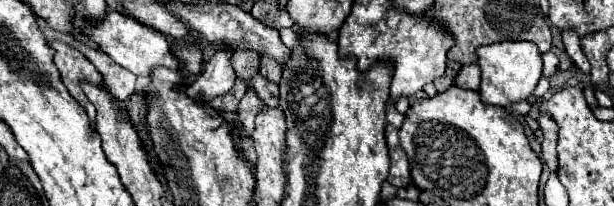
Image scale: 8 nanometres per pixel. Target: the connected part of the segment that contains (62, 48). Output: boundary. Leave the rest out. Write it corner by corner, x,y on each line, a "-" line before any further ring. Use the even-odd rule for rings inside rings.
54,40
54,42
48,42
48,46
52,46
54,52
56,52
56,54
54,54
54,64
56,64
56,68
60,70
60,76
62,76
64,86
66,86
68,92
78,100
78,104
86,108
86,112
88,112
88,116
90,116
90,122
94,124
96,110
94,110
94,106
90,104
90,100
86,98
86,94
82,92
80,82
82,82
82,80
88,80
88,82
92,82
92,84
102,86
102,76
98,74
98,70
94,68
94,64
92,64
82,52
70,48
68,44

